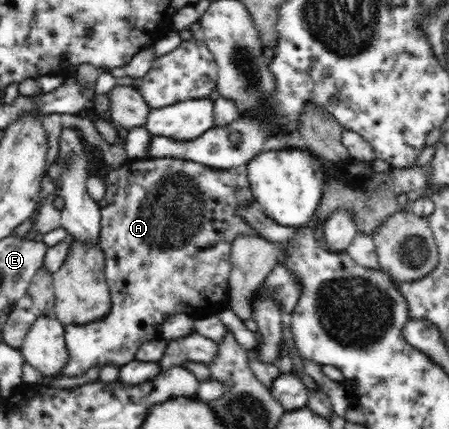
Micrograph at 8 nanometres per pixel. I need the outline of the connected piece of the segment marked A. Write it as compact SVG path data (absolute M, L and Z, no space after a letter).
M160 157L159 159L136 159L136 162L130 162L130 164L122 164L120 170L114 170L108 178L110 186L108 186L108 192L106 196L102 197L102 200L97 202L99 211L101 214L100 219L100 242L99 246L104 251L104 274L106 276L107 283L109 284L109 293L111 294L111 309L108 314L101 319L90 321L89 323L70 323L65 325L65 341L68 349L68 363L64 366L63 371L56 377L54 376L39 376L39 384L45 384L49 386L49 382L52 379L59 380L60 377L80 376L87 370L90 370L92 366L104 367L106 364L115 364L116 366L122 366L123 364L132 362L135 359L136 351L148 341L161 338L160 326L170 315L178 313L184 313L193 317L199 317L206 314L215 314L216 310L220 308L218 304L224 304L228 302L228 278L230 278L230 252L232 243L238 238L238 236L246 235L256 237L254 227L238 215L238 208L240 206L246 206L251 204L258 206L254 195L252 195L252 189L250 183L248 183L248 175L245 172L245 167L236 169L217 169L206 166L189 160L180 160L170 157Z

